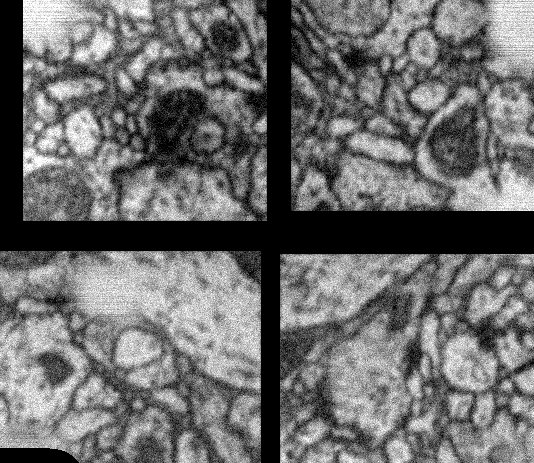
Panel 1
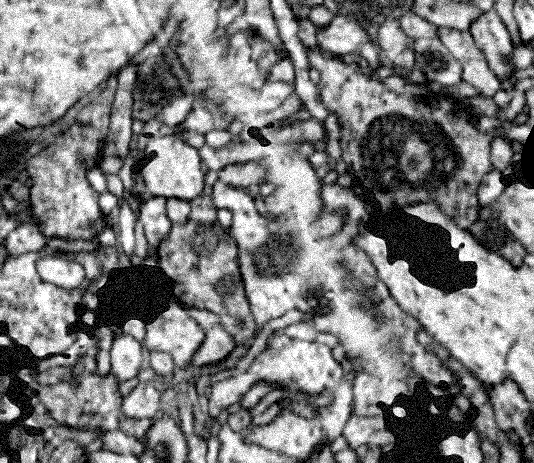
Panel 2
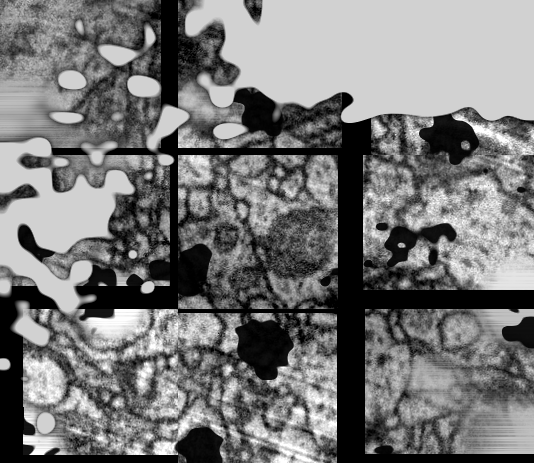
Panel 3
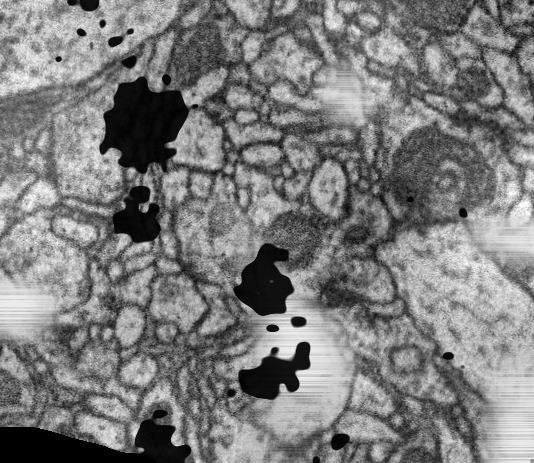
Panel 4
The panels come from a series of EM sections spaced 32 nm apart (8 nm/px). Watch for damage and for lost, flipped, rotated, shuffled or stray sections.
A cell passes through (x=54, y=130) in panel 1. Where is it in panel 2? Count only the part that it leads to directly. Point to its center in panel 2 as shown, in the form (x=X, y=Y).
(x=278, y=203)

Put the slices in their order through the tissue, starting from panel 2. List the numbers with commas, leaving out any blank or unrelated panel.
2, 4, 3, 1

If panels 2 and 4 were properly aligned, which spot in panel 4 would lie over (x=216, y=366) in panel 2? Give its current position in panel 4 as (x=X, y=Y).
(x=218, y=343)

